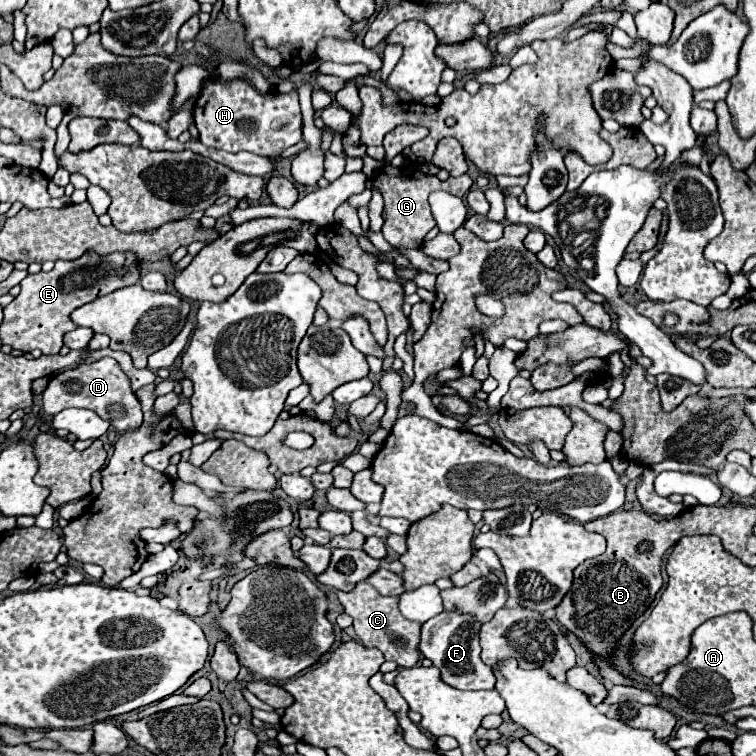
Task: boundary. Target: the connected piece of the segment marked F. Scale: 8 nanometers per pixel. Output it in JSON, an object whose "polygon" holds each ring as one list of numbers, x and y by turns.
{"polygon":[[442,612,422,626,420,652,442,672,442,680,458,690,492,690,496,684,492,668,480,660,478,630,480,624,460,612]]}

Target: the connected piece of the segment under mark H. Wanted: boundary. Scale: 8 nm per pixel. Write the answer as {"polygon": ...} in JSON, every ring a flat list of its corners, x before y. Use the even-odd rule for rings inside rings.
{"polygon":[[210,76,192,110,200,142,224,152,252,152,264,158,278,158,282,150,302,140,302,114,298,94,260,94,244,80,218,80]]}

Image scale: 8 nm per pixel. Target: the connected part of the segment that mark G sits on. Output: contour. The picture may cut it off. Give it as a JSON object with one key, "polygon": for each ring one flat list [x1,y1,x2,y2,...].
{"polygon":[[384,166,382,170,378,170,374,174,372,184,378,186,378,190,384,196,384,226,382,226,382,234,386,238,386,242,392,244,394,248,420,248,422,242,424,242,424,236,430,232,430,228,436,226,432,214,430,214,428,196,434,190,446,190,450,194,464,196,474,182,470,180,468,174,458,176,458,178,448,178,446,182,442,182,436,176,426,176,420,170,410,168,410,166,402,166,402,168]]}

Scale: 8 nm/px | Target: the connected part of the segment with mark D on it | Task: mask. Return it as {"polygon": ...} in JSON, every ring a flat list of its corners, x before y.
{"polygon":[[102,358,94,364,84,364,74,370,66,370,50,378,48,388,42,394,42,408,48,416,56,416,66,408,88,408,102,420,110,422,110,428,118,434,142,426,142,408,136,394,130,388,130,380,120,370,114,358]]}

